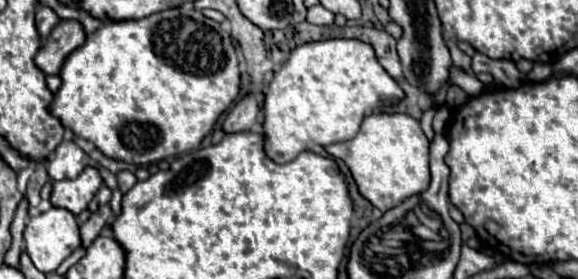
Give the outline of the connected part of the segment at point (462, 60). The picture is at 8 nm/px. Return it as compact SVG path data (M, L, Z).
M446 40L446 46L448 46L450 54L452 54L452 62L454 62L454 66L458 66L458 68L470 72L470 56L464 54L464 52L458 48L456 40Z

